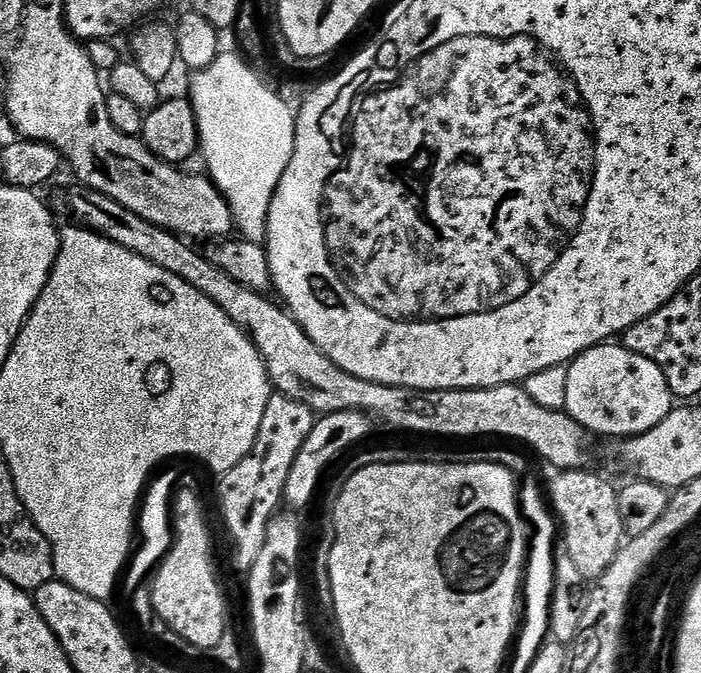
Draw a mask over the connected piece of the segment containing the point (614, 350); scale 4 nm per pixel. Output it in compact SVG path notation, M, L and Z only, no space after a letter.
M605 342L588 348L567 369L563 411L597 437L637 436L658 426L673 410L674 397L662 370L650 358L642 358L642 354L634 354L619 343Z

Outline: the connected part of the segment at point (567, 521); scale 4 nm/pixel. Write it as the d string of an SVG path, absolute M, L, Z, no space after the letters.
M560 470L555 475L552 485L546 488L546 492L550 497L551 511L558 517L558 524L562 529L562 540L564 536L563 551L570 558L574 558L574 566L578 566L578 570L582 570L585 578L599 578L614 562L615 556L620 553L626 540L624 519L620 513L620 493L617 485L614 486L610 481L595 476L592 470Z

